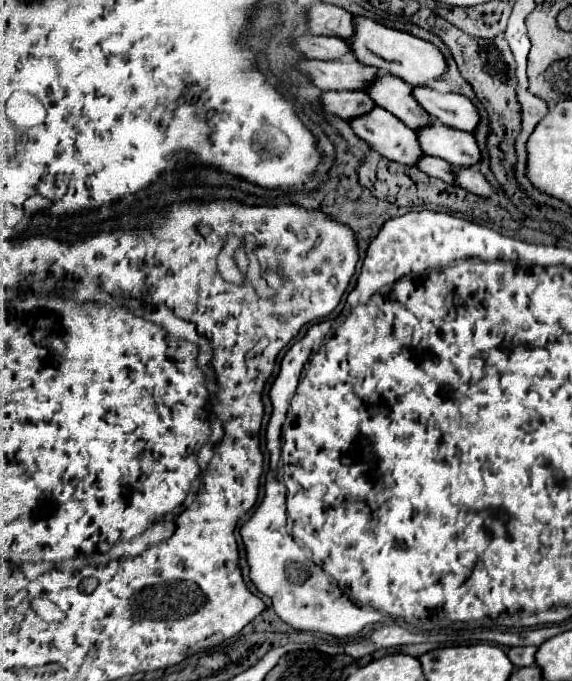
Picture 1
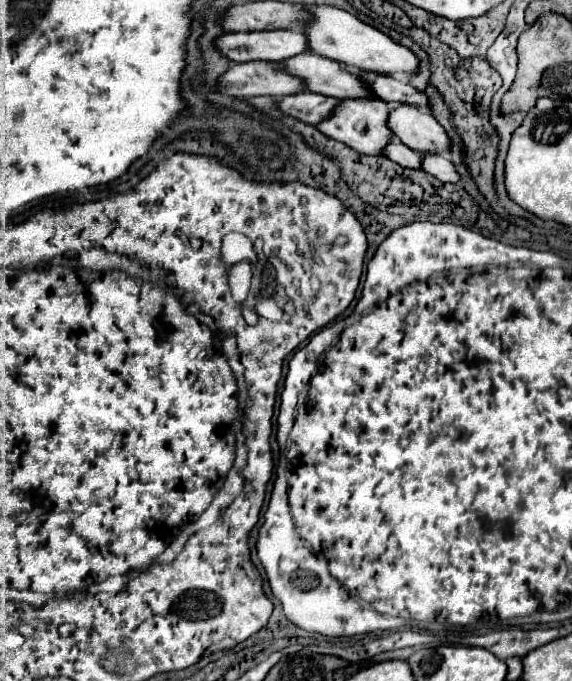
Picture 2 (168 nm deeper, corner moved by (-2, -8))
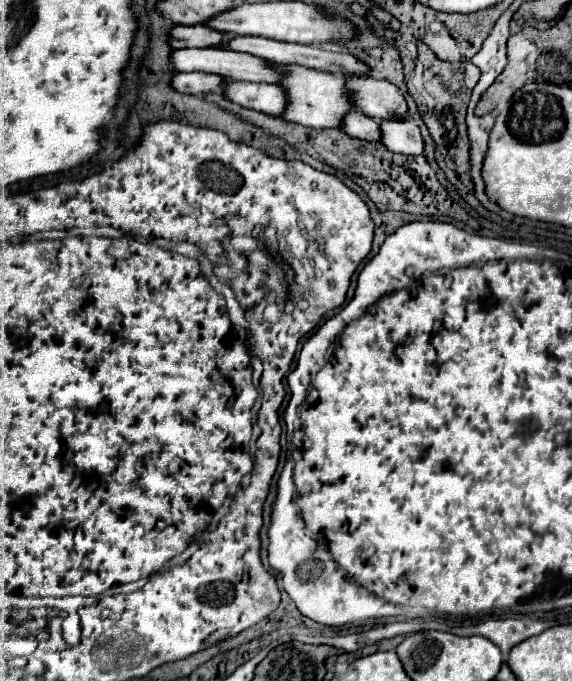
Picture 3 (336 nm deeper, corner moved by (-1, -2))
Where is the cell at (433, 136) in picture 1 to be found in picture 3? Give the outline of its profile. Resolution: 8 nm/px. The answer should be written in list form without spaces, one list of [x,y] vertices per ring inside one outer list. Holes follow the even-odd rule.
[[[350,76],[350,78],[346,78],[346,86],[348,86],[356,106],[370,118],[398,120],[400,116],[408,116],[408,104],[404,100],[402,92],[388,80],[376,80],[372,76]]]

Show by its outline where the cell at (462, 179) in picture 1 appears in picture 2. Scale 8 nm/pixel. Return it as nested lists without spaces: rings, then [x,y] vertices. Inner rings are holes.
[[[421,152],[421,170],[427,174],[433,174],[435,178],[441,178],[441,182],[457,182],[459,174],[455,172],[455,166],[445,154],[427,154]]]

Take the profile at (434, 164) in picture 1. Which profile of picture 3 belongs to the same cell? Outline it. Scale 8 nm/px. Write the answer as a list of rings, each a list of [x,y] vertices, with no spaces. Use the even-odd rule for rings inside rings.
[[[352,110],[346,118],[344,118],[344,128],[342,128],[348,136],[352,138],[360,138],[360,140],[376,140],[380,142],[380,122],[364,116],[364,112],[360,110]]]

